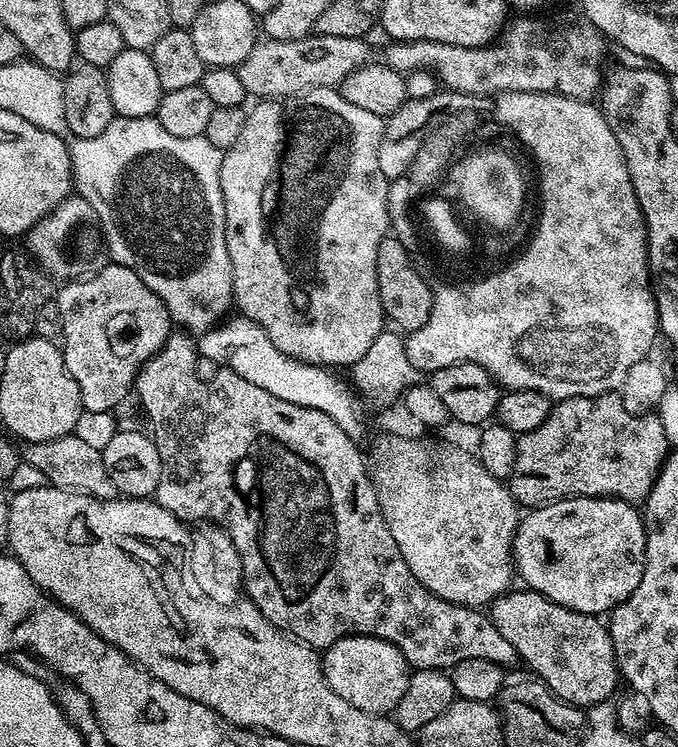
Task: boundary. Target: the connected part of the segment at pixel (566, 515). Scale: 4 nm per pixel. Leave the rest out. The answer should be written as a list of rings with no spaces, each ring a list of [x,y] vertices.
[[[572,496],[569,500],[555,500],[553,504],[542,504],[521,515],[512,543],[514,572],[528,583],[525,585],[531,591],[575,612],[599,617],[600,612],[611,613],[623,600],[630,598],[638,582],[642,582],[647,537],[643,515],[624,500],[602,496]]]

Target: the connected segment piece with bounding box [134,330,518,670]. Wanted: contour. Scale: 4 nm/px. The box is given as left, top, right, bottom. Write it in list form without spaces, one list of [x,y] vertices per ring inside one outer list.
[[[176,330],[169,335],[168,341],[145,362],[139,374],[136,375],[134,396],[140,399],[148,420],[152,423],[150,435],[158,446],[158,458],[162,462],[162,474],[158,478],[158,486],[154,493],[156,503],[160,504],[170,514],[185,522],[207,522],[209,525],[220,527],[232,540],[238,554],[241,556],[244,571],[243,591],[248,592],[247,599],[255,604],[256,609],[272,623],[275,628],[296,637],[309,648],[323,650],[329,648],[347,636],[377,636],[390,642],[406,658],[413,668],[439,668],[450,670],[458,662],[466,662],[466,658],[486,658],[490,662],[498,662],[505,666],[517,663],[518,657],[514,646],[498,634],[498,626],[494,626],[491,615],[485,614],[478,608],[467,608],[449,600],[438,598],[414,574],[410,574],[410,566],[406,566],[406,558],[402,558],[402,550],[398,550],[398,542],[390,535],[386,526],[386,518],[382,518],[382,510],[378,506],[376,487],[372,485],[369,465],[366,456],[360,453],[361,445],[334,422],[325,412],[310,410],[306,406],[294,406],[294,402],[282,402],[282,398],[274,398],[270,390],[262,390],[262,386],[254,386],[254,382],[246,382],[232,368],[221,367],[212,376],[208,389],[204,392],[204,380],[196,376],[196,340],[187,331]]]

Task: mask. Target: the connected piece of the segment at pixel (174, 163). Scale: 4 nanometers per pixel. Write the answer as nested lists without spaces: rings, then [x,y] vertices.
[[[155,115],[143,116],[142,118],[117,116],[115,120],[110,122],[110,126],[106,126],[106,130],[102,130],[102,134],[98,134],[98,138],[72,136],[67,143],[75,191],[82,198],[86,198],[86,202],[90,202],[100,226],[103,247],[106,249],[107,255],[108,252],[112,255],[109,256],[111,263],[121,264],[130,270],[134,270],[134,274],[138,274],[138,278],[142,278],[142,282],[146,282],[146,286],[150,286],[150,290],[154,290],[154,294],[158,294],[160,301],[168,308],[169,317],[175,323],[177,320],[180,323],[177,325],[181,329],[192,334],[199,334],[215,328],[229,315],[228,307],[231,309],[234,304],[232,298],[232,267],[230,266],[230,254],[226,250],[226,210],[224,209],[224,195],[220,181],[220,171],[224,161],[222,149],[214,146],[205,136],[178,138],[175,134],[169,134],[167,130],[162,130],[162,126],[156,121]]]

